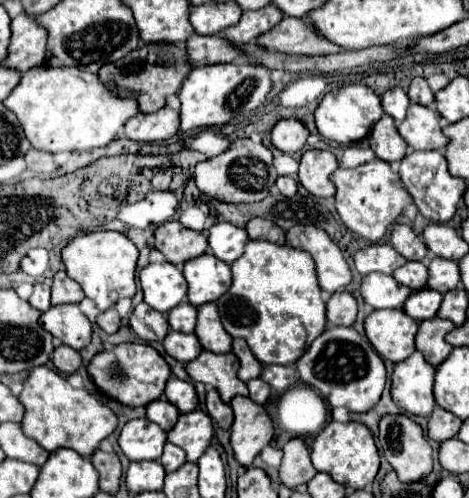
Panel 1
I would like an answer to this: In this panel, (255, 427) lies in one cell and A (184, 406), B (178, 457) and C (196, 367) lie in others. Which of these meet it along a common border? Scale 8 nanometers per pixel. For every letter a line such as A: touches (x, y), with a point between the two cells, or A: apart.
A: apart
B: apart
C: touches (237, 396)

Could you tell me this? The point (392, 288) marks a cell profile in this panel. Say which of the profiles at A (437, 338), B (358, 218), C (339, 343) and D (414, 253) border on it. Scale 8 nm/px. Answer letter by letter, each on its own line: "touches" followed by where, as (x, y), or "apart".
A: apart
B: apart
C: apart
D: apart

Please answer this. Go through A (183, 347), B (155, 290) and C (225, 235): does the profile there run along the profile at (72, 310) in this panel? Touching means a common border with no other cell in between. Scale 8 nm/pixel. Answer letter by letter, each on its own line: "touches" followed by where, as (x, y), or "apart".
A: apart
B: apart
C: apart

